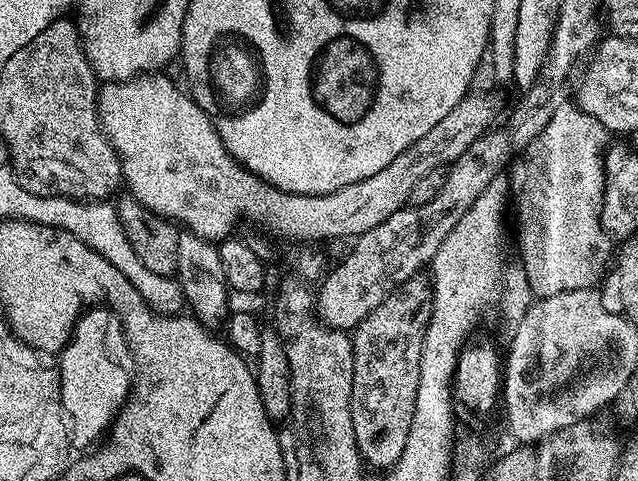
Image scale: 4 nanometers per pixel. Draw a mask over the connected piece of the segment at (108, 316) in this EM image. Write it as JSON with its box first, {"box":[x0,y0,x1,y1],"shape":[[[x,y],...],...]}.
{"box":[57,306,134,450],"shape":[[[105,306],[86,309],[76,322],[57,363],[59,397],[70,426],[70,443],[83,448],[79,450],[88,449],[102,433],[106,433],[131,389],[134,364],[119,316]]]}

